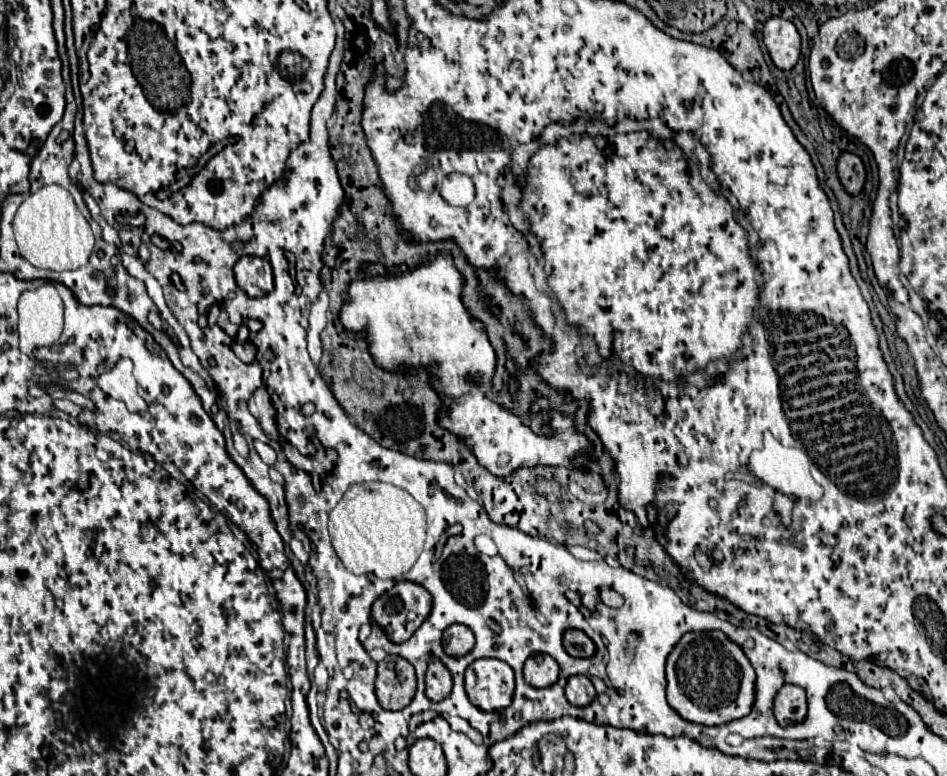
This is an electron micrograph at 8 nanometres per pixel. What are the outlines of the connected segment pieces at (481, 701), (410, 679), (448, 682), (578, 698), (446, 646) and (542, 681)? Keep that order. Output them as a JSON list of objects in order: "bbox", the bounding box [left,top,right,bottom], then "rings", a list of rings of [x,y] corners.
[{"bbox":[465,658,515,710],"rings":[[[477,658],[465,670],[465,690],[481,710],[501,710],[511,704],[515,680],[507,662],[497,658]]]},{"bbox":[375,656,415,710],"rings":[[[387,656],[379,662],[375,692],[385,710],[403,710],[415,696],[415,670],[401,656]]]},{"bbox":[425,660,453,700],"rings":[[[435,660],[429,664],[427,668],[427,676],[425,676],[425,692],[431,700],[443,700],[449,692],[451,692],[453,680],[451,680],[451,672],[447,670],[447,666],[441,660]]]},{"bbox":[565,674,595,706],"rings":[[[583,674],[571,676],[567,680],[567,686],[565,686],[565,696],[573,706],[591,704],[593,698],[595,698],[595,688],[593,688],[589,676],[583,676]]]},{"bbox":[443,624,475,656],"rings":[[[451,624],[443,632],[443,650],[449,656],[463,656],[467,654],[475,644],[473,632],[463,624]]]},{"bbox":[523,654,559,688],"rings":[[[531,654],[523,668],[525,682],[535,688],[551,686],[559,676],[559,666],[549,654]]]}]

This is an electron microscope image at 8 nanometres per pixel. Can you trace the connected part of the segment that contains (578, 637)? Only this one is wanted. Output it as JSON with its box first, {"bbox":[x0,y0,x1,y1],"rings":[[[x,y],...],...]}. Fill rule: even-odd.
{"bbox":[563,628,595,658],"rings":[[[575,628],[565,630],[565,634],[563,634],[563,646],[565,646],[567,654],[577,656],[577,658],[589,658],[595,652],[595,644],[591,642],[591,638],[585,632],[575,630]]]}

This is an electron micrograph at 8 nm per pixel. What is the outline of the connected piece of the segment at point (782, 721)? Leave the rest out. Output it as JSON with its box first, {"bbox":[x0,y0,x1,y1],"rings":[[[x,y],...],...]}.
{"bbox":[773,684,807,726],"rings":[[[783,684],[773,700],[773,712],[779,726],[789,726],[801,722],[807,714],[805,690],[795,684]]]}

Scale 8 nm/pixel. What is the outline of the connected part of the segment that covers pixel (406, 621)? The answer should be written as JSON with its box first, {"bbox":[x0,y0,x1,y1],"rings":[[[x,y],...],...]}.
{"bbox":[371,582,433,642],"rings":[[[397,582],[391,590],[381,594],[373,602],[373,606],[371,606],[371,618],[373,618],[373,622],[379,628],[383,628],[387,632],[391,642],[405,642],[427,620],[431,608],[433,608],[433,598],[431,598],[431,594],[421,584],[415,584],[415,582]]]}

